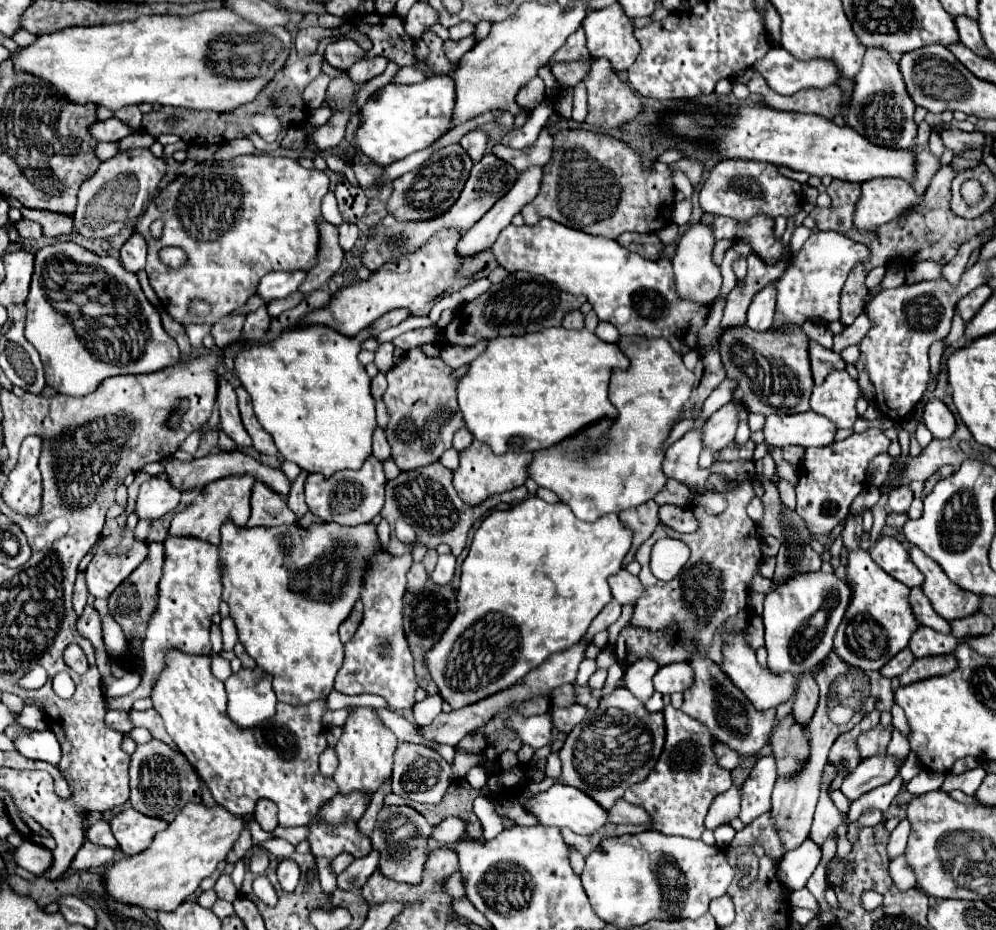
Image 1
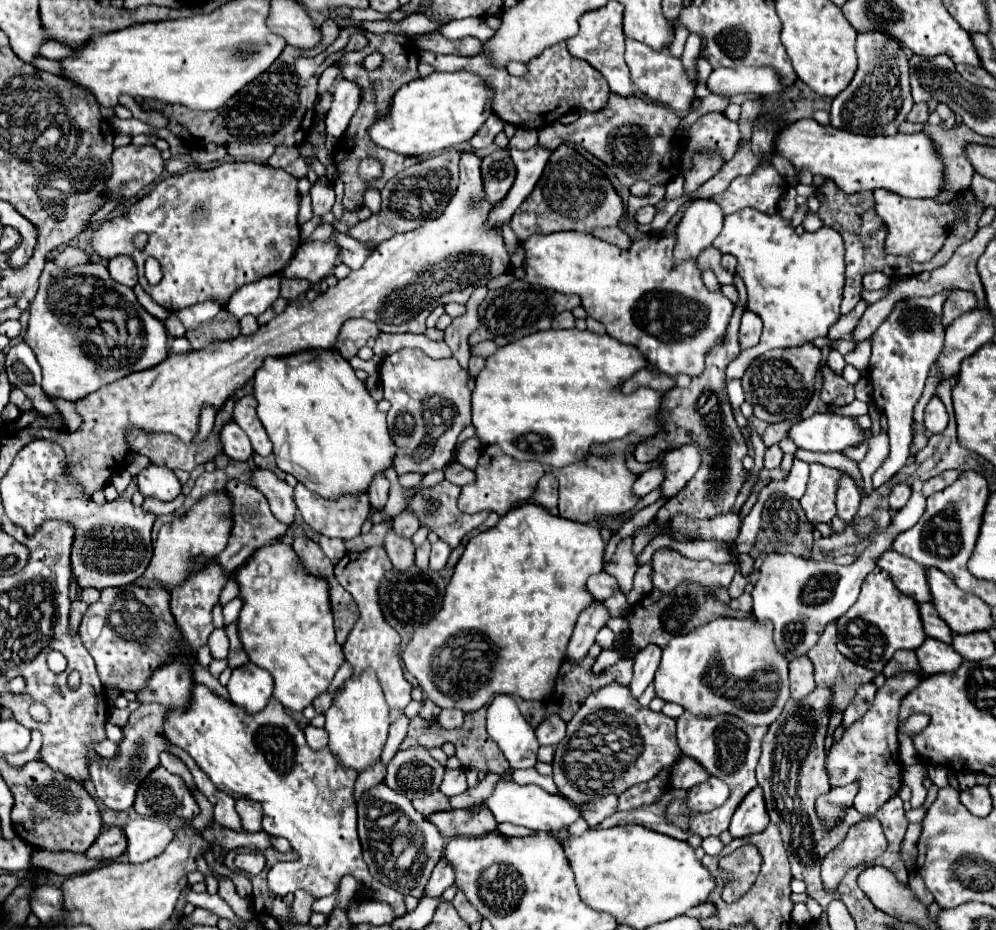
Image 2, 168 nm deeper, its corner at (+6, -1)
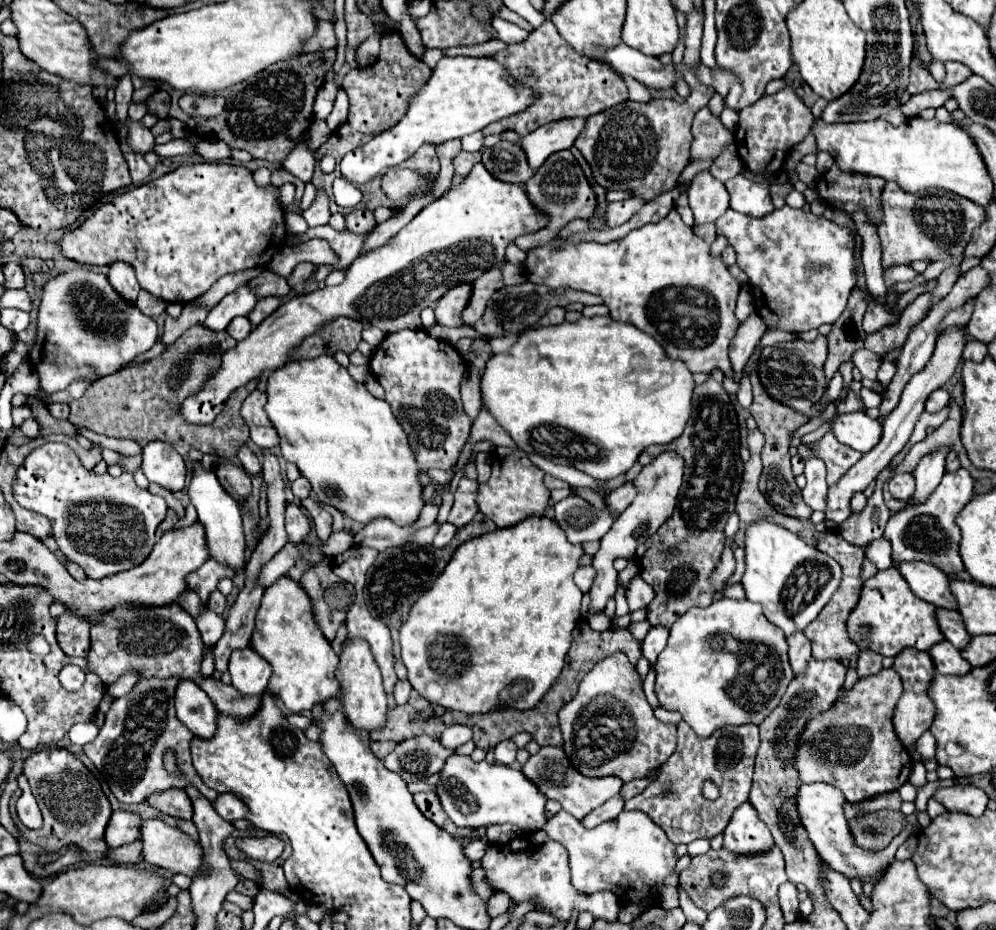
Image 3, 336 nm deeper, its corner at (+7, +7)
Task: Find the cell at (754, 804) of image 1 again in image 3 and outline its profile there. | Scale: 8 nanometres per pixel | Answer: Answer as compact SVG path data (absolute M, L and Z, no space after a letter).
M747 802L735 810L723 838L723 848L731 854L763 854L773 846L771 834L763 828L763 824L759 824L755 810Z

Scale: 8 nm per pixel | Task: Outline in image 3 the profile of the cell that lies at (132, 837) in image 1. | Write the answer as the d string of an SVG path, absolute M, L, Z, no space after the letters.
M157 818L143 822L141 840L143 858L151 866L169 870L171 874L185 874L189 878L195 878L205 870L203 848L181 830L167 826Z

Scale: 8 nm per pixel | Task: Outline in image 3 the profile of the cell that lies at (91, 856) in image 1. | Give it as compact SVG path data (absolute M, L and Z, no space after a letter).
M123 810L113 812L105 832L107 844L111 848L117 848L117 846L133 842L135 838L141 836L141 824L143 824L143 818L133 812L123 812Z

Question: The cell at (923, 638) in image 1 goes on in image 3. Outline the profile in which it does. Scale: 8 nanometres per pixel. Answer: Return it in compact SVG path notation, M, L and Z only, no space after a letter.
M947 640L935 644L929 650L933 662L935 662L935 670L939 674L947 674L947 676L965 676L967 672L971 672L971 664L967 664L967 660L963 660L961 652L951 646Z

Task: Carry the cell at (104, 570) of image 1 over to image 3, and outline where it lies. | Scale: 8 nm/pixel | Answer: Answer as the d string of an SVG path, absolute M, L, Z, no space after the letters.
M47 442L35 448L23 466L19 468L13 484L15 500L33 512L39 512L51 522L51 536L55 538L59 550L71 560L77 562L89 578L103 578L115 572L123 572L139 566L155 544L155 530L167 516L167 504L161 496L151 494L135 484L133 474L125 472L119 478L111 474L95 474L93 470L83 468L75 452L59 442Z

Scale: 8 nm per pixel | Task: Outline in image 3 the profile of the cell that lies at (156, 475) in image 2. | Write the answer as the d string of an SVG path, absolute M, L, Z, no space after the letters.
M151 442L143 448L143 474L149 482L157 482L163 488L177 492L185 486L187 468L179 452L167 442Z

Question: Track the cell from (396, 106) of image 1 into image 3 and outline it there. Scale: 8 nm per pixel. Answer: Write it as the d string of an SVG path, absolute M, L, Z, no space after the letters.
M443 56L433 68L425 88L411 100L411 108L405 118L341 160L343 178L349 182L371 180L371 176L377 176L379 172L385 172L413 156L423 142L441 144L453 138L463 138L465 134L483 130L491 122L525 112L535 102L537 94L519 82L511 84L507 80L511 80L509 70L493 58Z

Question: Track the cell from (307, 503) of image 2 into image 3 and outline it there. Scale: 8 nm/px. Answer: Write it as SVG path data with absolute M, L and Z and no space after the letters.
M299 476L293 484L291 484L291 490L293 490L293 494L297 496L297 498L307 498L307 494L311 492L311 484L309 484L309 480L307 478L303 478L303 476Z

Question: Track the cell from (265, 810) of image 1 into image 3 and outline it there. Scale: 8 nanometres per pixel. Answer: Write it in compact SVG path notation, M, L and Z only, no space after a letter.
M219 794L217 800L213 802L213 808L227 822L235 822L247 814L247 806L237 796L229 794Z

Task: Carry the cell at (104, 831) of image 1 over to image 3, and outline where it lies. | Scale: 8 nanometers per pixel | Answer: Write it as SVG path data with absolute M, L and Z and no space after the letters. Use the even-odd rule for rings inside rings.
M143 678L127 696L111 702L105 714L105 726L99 730L97 738L83 746L83 752L91 758L95 768L107 780L115 798L123 804L141 804L151 794L165 792L171 788L195 786L207 800L215 802L215 792L207 788L191 764L189 744L193 740L191 732L175 714L175 688L179 678ZM171 750L179 768L179 776L165 770L163 756Z

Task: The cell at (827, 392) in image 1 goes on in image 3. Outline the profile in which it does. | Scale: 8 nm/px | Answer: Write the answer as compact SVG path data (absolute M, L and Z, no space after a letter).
M863 387L860 392L861 400L863 400L863 404L865 406L865 409L869 408L877 408L879 407L882 397L881 395L872 392L871 390Z

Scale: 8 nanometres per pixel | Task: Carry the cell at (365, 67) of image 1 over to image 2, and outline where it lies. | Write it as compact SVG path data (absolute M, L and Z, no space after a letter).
M340 78L334 88L334 102L330 112L326 114L326 134L332 134L336 138L344 136L348 122L352 114L358 110L362 100L362 90L356 86L356 82Z

